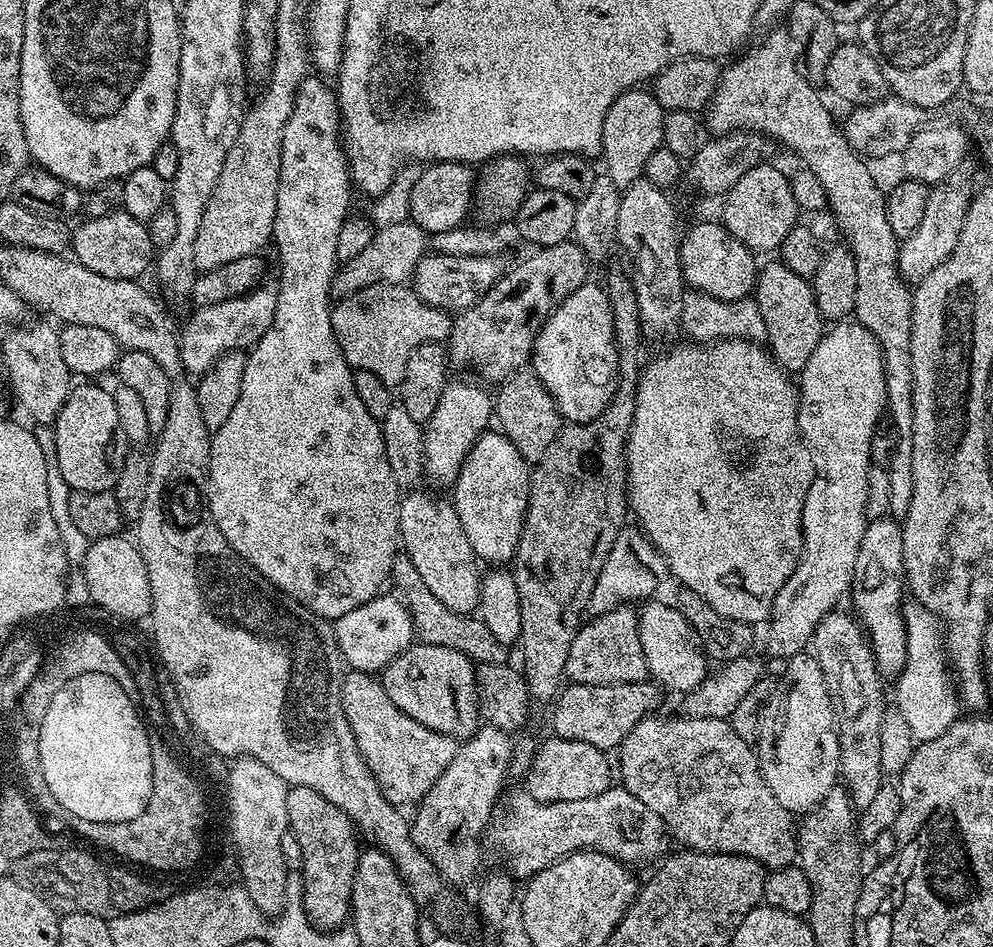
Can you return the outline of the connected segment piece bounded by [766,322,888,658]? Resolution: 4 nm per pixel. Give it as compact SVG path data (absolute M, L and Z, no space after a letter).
M840 322L829 327L818 342L818 350L810 354L810 362L806 362L804 369L798 373L798 395L800 434L818 461L822 484L824 480L824 529L820 532L820 541L817 542L812 557L809 560L807 557L802 570L790 574L772 603L772 615L766 621L768 652L781 658L796 656L805 651L812 643L818 622L822 622L826 614L837 611L839 604L836 603L843 596L845 599L852 587L854 566L858 566L858 546L870 523L866 514L868 469L873 467L870 438L881 423L888 403L884 363L874 334L870 334L870 330L866 330L858 322Z

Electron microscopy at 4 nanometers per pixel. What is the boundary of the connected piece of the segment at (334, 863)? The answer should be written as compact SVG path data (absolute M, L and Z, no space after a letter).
M306 786L289 787L286 810L289 829L294 838L298 838L298 846L302 846L304 855L302 879L308 920L321 930L343 928L350 916L354 870L362 851L361 845L356 845L358 833L352 819L342 814L334 802L326 802L318 790Z

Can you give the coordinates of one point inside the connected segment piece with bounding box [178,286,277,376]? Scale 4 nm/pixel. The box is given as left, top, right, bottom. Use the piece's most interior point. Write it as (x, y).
(236, 324)

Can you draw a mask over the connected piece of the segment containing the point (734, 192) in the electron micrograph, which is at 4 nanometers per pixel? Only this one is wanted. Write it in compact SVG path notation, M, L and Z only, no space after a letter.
M763 162L753 169L746 170L738 182L729 189L724 197L724 229L738 242L742 242L753 253L775 253L786 234L798 223L798 209L791 193L789 177L780 168L775 168L772 162Z

